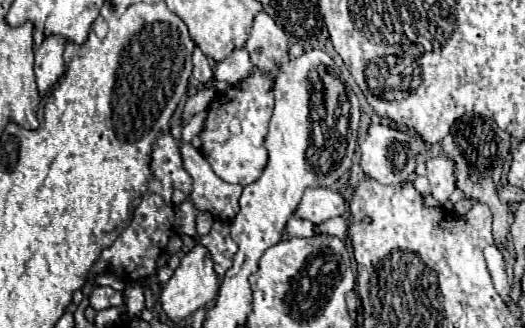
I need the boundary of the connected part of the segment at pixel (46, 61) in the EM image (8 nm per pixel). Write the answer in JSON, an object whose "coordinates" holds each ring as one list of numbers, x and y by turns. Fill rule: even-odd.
{"coordinates":[[49,36,35,50,35,80,41,96,45,96,47,90,55,86,59,78,65,74,63,48,65,42,59,36]]}

